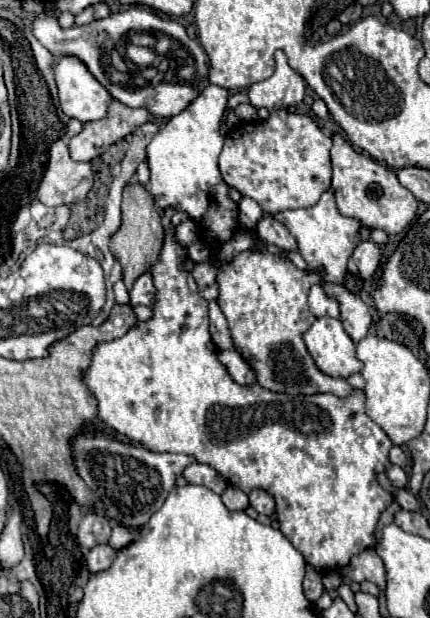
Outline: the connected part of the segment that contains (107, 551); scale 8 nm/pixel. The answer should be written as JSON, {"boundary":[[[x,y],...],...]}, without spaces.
{"boundary":[[[98,544],[96,548],[90,550],[90,554],[86,556],[86,568],[90,572],[100,572],[104,568],[108,568],[108,564],[112,564],[112,556],[116,556],[116,550],[108,544]]]}

